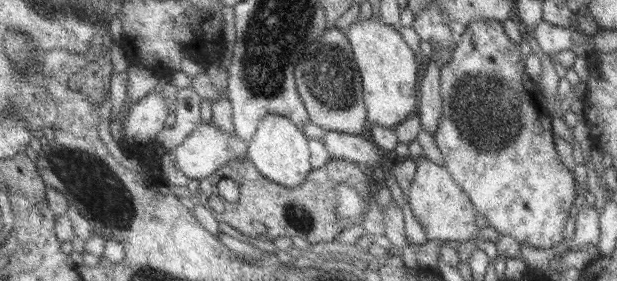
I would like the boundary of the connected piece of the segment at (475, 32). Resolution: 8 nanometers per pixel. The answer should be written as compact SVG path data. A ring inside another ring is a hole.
M480 20L469 23L463 33L461 33L461 36L456 38L455 46L451 51L451 58L440 69L439 92L440 101L442 102L441 117L437 121L437 127L433 131L432 138L442 155L445 170L449 172L453 181L461 188L461 191L465 193L476 213L485 217L489 228L492 228L498 235L513 238L521 246L529 246L537 250L554 246L561 248L565 243L565 240L562 239L563 224L569 214L569 209L573 201L575 201L577 184L575 179L573 179L571 167L559 161L553 143L553 134L550 126L551 116L544 109L544 98L540 96L537 85L528 79L523 64L524 57L520 54L518 45L504 35L501 22Z

